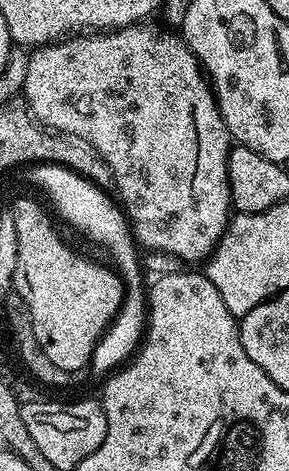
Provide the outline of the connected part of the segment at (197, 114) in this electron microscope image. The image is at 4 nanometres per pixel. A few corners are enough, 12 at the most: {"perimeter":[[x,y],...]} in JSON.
{"perimeter":[[153,23],[28,54],[23,101],[107,163],[136,244],[204,262],[231,138]]}

